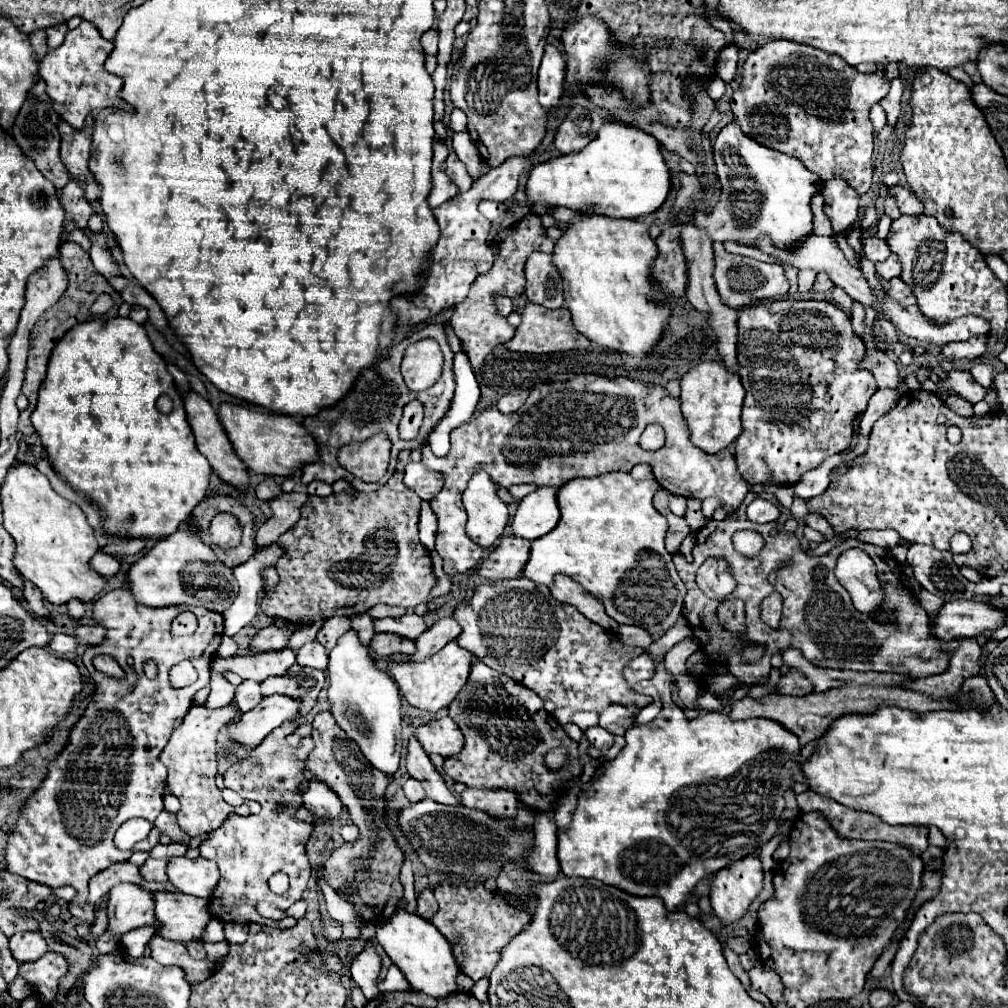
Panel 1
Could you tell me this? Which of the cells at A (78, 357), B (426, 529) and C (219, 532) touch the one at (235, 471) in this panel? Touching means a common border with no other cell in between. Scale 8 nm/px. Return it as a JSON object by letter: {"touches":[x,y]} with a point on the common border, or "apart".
{"A":{"touches":[193,434]},"B":"apart","C":"apart"}

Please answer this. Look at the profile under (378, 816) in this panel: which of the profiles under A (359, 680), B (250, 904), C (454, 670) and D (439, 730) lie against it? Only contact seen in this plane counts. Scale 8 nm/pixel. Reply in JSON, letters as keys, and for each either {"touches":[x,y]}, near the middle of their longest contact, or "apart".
{"A":{"touches":[357,745]},"B":{"touches":[307,757]},"C":"apart","D":"apart"}

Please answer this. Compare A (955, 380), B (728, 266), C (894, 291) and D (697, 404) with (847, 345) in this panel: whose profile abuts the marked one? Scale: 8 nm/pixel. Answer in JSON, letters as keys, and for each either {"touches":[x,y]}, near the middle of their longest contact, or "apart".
{"A":"apart","B":{"touches":[759,303]},"C":"apart","D":{"touches":[742,404]}}

